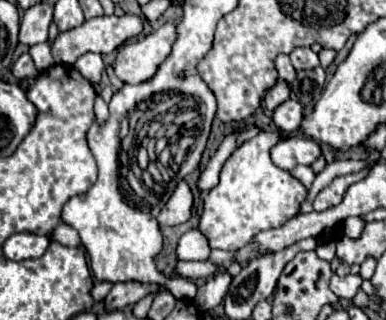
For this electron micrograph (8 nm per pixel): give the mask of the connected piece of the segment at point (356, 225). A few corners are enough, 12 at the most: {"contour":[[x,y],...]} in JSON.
{"contour":[[360,217],[342,221],[342,231],[348,237],[360,237],[364,221]]}

